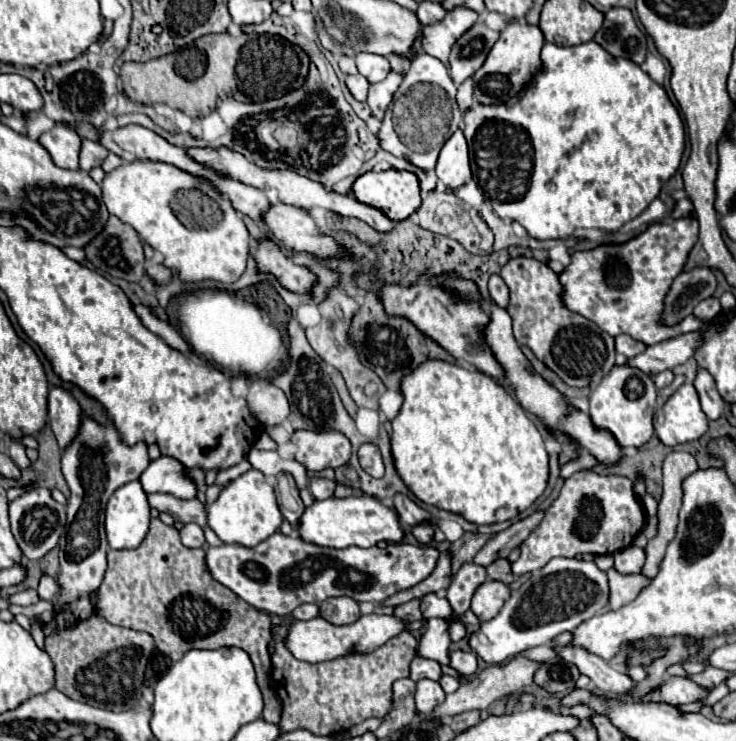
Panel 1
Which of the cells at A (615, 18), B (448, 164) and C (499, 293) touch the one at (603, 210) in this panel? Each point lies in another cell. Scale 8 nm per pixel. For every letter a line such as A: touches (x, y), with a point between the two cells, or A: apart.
A: touches (614, 55)
B: touches (468, 151)
C: apart

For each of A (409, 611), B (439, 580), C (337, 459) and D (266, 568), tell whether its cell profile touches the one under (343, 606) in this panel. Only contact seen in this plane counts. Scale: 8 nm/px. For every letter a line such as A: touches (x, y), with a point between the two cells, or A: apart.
A: apart
B: apart
C: apart
D: touches (339, 595)

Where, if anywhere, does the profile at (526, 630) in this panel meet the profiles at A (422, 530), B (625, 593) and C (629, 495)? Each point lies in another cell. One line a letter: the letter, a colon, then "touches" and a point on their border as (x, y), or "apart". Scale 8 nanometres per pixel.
A: apart
B: touches (609, 590)
C: touches (550, 560)

